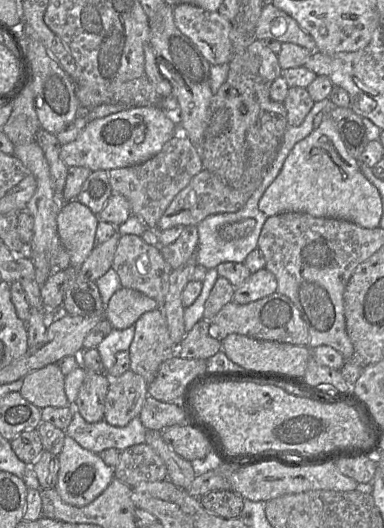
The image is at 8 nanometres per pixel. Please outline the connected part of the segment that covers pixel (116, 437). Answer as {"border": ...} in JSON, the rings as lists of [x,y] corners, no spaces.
{"border":[[[75,411],[65,433],[82,448],[100,454],[109,448],[115,448],[121,452],[133,445],[145,443],[146,431],[138,417],[124,427],[116,427],[105,420],[89,423],[78,411]]]}

